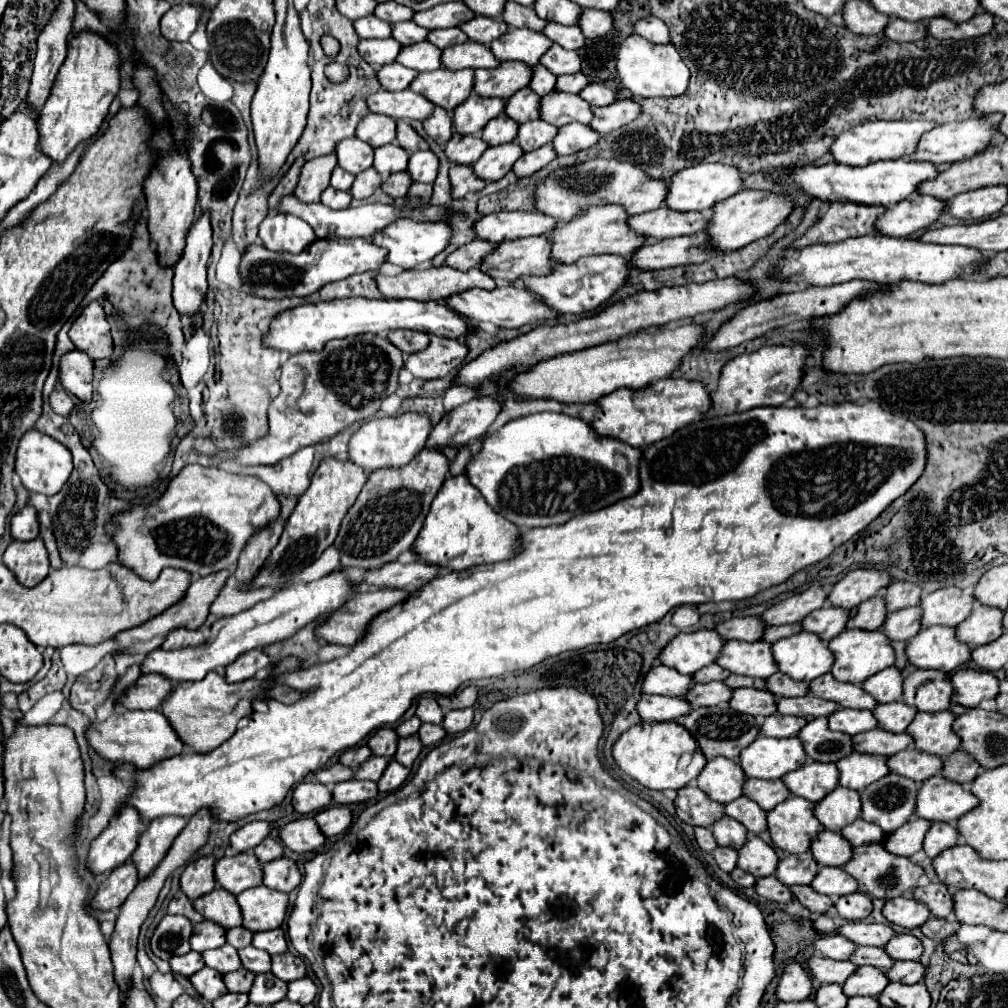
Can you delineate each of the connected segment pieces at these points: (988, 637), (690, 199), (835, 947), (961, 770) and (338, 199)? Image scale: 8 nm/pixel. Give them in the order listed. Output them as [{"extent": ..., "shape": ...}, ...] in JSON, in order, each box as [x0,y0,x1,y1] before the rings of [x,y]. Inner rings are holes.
[{"extent":[956,606,1002,648],"shape":[[[976,606],[972,610],[972,616],[964,620],[964,624],[956,626],[956,636],[960,642],[968,644],[970,648],[988,644],[1002,634],[1002,610],[988,608],[988,606]]]},{"extent":[666,164,744,212],"shape":[[[696,164],[692,168],[686,168],[672,176],[668,186],[668,198],[666,206],[678,212],[690,212],[690,210],[708,210],[716,206],[718,202],[726,200],[728,196],[734,196],[744,188],[744,178],[738,168],[732,168],[728,164]]]},{"extent":[812,934,856,960],"shape":[[[840,934],[820,936],[818,940],[812,942],[812,946],[818,956],[828,956],[832,960],[848,960],[850,954],[856,950],[856,944],[842,938]]]},{"extent":[942,750,980,786],"shape":[[[962,750],[952,752],[952,756],[948,756],[944,760],[944,768],[942,768],[942,776],[950,782],[958,782],[962,786],[970,786],[970,782],[976,778],[980,764],[976,764],[976,760],[972,760],[972,756],[968,756]]]},{"extent":[322,186,352,210],"shape":[[[328,186],[324,190],[324,194],[322,194],[322,204],[328,206],[328,208],[332,208],[332,210],[348,208],[350,206],[350,200],[352,200],[352,196],[348,192],[340,192],[340,190],[332,188],[332,186]]]}]

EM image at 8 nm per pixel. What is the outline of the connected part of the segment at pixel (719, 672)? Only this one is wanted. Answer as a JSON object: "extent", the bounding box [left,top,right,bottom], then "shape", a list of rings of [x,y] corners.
{"extent":[692,664,730,682],"shape":[[[712,664],[712,666],[704,666],[700,668],[700,672],[694,672],[692,674],[692,682],[710,682],[710,680],[724,680],[728,678],[730,674],[724,672],[724,668]]]}

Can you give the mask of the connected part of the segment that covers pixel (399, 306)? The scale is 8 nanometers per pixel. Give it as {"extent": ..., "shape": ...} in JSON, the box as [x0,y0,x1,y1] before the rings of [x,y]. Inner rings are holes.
{"extent":[264,298,476,354],"shape":[[[346,298],[346,300],[318,302],[318,304],[304,304],[278,314],[272,320],[270,332],[264,338],[264,342],[270,348],[298,354],[304,350],[310,350],[310,352],[322,350],[324,344],[332,338],[348,338],[364,332],[378,334],[382,330],[396,330],[396,328],[410,328],[410,330],[420,330],[420,332],[446,336],[446,338],[462,338],[462,336],[468,336],[468,332],[476,332],[472,322],[464,320],[458,312],[452,312],[452,308],[448,308],[444,302]]]}

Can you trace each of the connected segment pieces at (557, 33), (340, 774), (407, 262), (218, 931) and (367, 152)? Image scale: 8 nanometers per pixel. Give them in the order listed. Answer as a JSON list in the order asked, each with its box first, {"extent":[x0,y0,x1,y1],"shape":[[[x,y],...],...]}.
[{"extent":[542,22,586,50],"shape":[[[548,22],[542,34],[566,50],[578,50],[584,46],[584,40],[586,40],[578,26],[562,26],[556,22]]]},{"extent":[316,764,354,788],"shape":[[[332,764],[328,768],[322,768],[316,772],[316,780],[328,788],[332,788],[334,784],[338,782],[344,782],[344,780],[350,780],[354,776],[354,770],[348,768],[348,766],[342,766],[342,764]]]},{"extent":[372,220,452,268],"shape":[[[398,220],[378,232],[372,242],[386,248],[388,256],[386,262],[392,262],[400,268],[418,268],[422,262],[432,260],[436,254],[440,254],[452,238],[452,226],[448,222],[416,222],[416,220]]]},{"extent":[190,920,226,952],"shape":[[[204,920],[200,924],[194,926],[194,932],[192,932],[192,940],[190,940],[190,948],[194,952],[204,952],[204,950],[212,950],[212,948],[220,948],[224,946],[226,942],[226,936],[224,936],[224,928],[218,926],[216,922],[210,922],[210,920]]]},{"extent":[334,138,374,174],"shape":[[[358,138],[340,140],[340,144],[336,144],[334,148],[334,154],[338,158],[338,166],[350,174],[364,172],[372,166],[374,160],[374,148],[370,148],[366,142]]]}]

